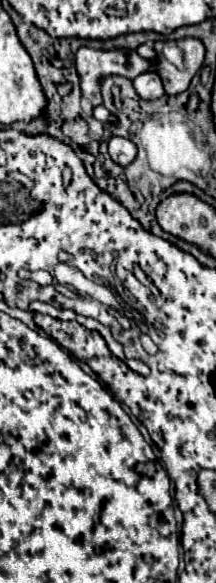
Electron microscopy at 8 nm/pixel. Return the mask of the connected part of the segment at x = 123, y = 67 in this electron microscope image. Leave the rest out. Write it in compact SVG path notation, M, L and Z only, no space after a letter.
M80 47L76 53L76 69L80 75L82 95L96 107L96 81L106 75L122 75L134 79L150 69L150 63L132 49L90 49Z

